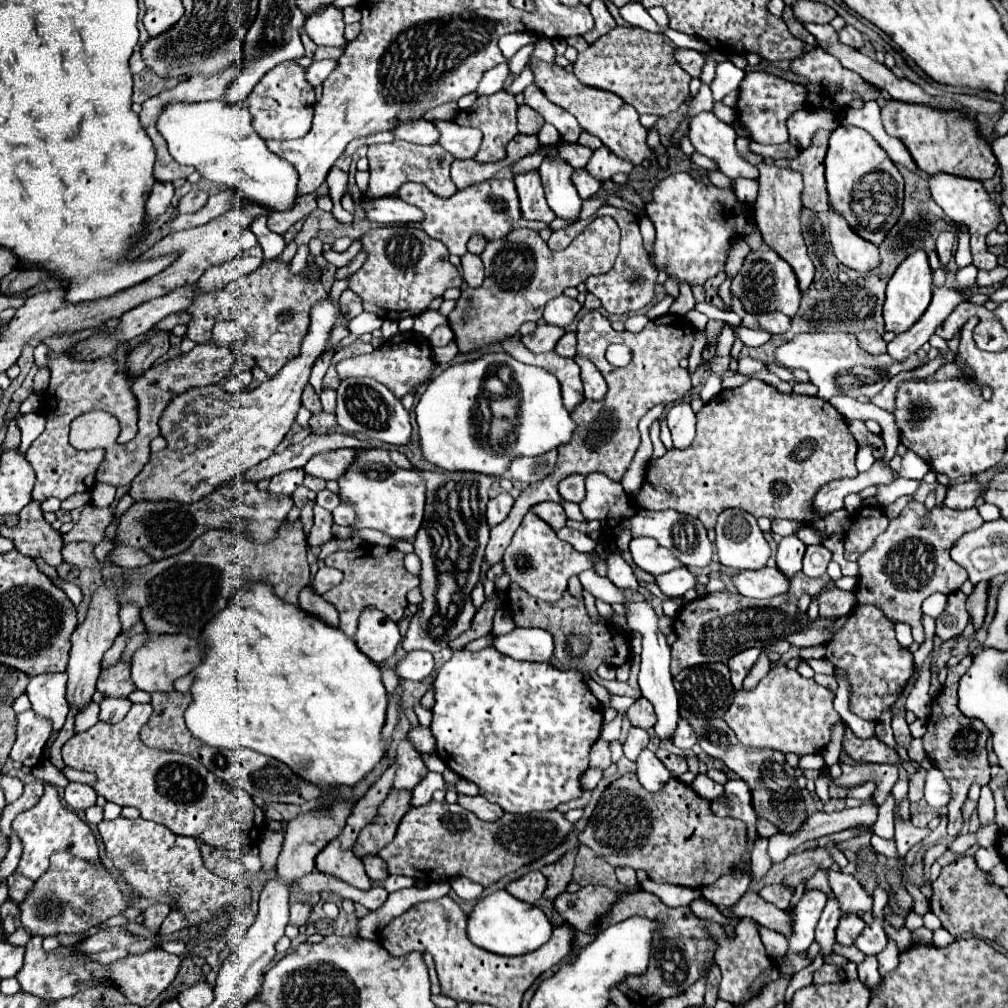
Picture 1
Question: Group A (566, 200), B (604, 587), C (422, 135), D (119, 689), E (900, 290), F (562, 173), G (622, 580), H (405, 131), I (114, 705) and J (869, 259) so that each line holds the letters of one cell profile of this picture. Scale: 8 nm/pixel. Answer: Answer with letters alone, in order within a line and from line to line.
A F
B
C H
D
E
G
I
J

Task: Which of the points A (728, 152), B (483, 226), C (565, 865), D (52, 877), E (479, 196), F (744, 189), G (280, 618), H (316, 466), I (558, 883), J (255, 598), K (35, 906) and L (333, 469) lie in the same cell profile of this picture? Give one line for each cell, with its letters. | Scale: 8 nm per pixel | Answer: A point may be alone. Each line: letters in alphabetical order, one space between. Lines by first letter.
A
B E
C I
D K
F
G J
H L

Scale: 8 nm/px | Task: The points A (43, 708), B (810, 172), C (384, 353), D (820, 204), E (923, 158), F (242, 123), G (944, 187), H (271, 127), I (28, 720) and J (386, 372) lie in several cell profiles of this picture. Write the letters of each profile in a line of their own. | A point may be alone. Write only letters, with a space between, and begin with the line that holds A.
A
B D
C J
E
F
G
H
I

